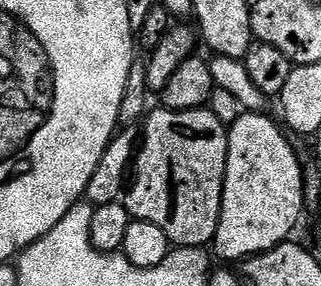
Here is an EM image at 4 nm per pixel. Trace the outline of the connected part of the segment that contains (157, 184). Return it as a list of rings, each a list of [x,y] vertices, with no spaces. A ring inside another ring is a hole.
[[[157,107],[157,110],[152,113],[153,110],[143,121],[145,137],[143,133],[143,140],[135,153],[137,178],[134,181],[132,178],[124,194],[123,203],[132,220],[155,223],[155,227],[162,229],[163,235],[167,235],[167,239],[174,246],[208,246],[217,234],[221,218],[221,200],[229,154],[228,128],[223,123],[219,123],[219,119],[215,119],[215,115],[208,107],[191,111]]]

